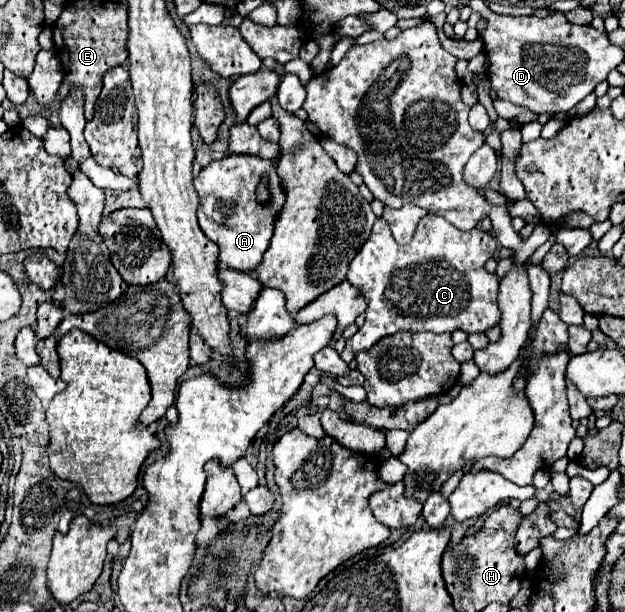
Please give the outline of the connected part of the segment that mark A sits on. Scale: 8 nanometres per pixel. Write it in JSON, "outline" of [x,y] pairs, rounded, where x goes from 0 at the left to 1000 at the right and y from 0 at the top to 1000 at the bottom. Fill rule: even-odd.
{"outline":[[[365,252],[352,261],[342,261],[336,265],[330,275],[323,275],[323,281],[310,291],[310,307],[320,320],[320,340],[317,340],[317,366],[323,373],[323,379],[330,382],[330,389],[336,389],[342,399],[349,399],[352,405],[352,428],[365,438],[374,438],[374,441],[387,441],[387,444],[403,444],[416,428],[419,428],[419,418],[432,399],[432,386],[438,382],[438,353],[445,353],[445,346],[451,343],[451,333],[458,330],[458,314],[451,314],[451,294],[445,294],[445,284],[442,284],[442,261],[422,261],[422,258],[410,258],[410,255],[400,255],[400,252]],[[419,284],[429,284],[432,291],[432,317],[435,317],[435,327],[419,337],[410,330],[410,304],[416,297],[416,288]],[[365,333],[368,340],[374,337],[378,343],[378,359],[365,359]]]}

